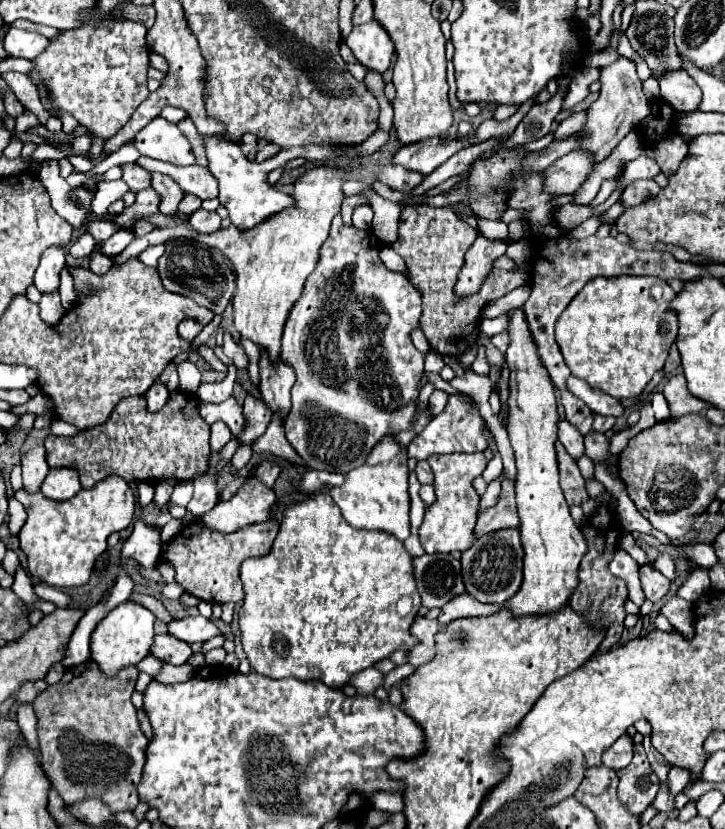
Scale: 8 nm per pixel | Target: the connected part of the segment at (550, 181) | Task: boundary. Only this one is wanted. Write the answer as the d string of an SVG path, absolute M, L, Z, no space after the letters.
M583 150L571 152L551 164L545 172L545 186L551 194L573 194L595 168L595 158Z

